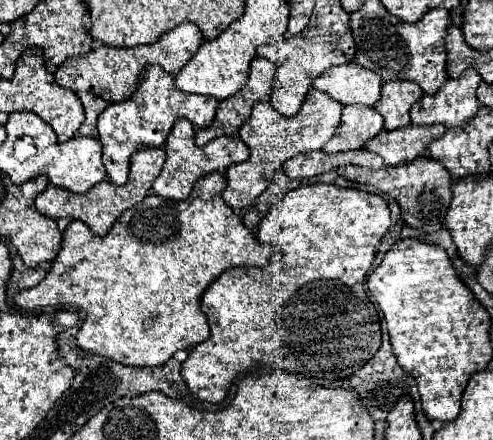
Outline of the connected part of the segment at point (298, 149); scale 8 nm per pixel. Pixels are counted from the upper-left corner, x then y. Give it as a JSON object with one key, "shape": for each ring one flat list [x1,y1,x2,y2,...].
{"shape":[[318,89,308,91,302,109,294,117,280,115,266,101,256,101,250,119,240,129,240,139,250,149,250,159,228,167,226,171,228,185,222,193,222,199,234,209,244,209,252,205,254,199,270,187,274,173,282,169,282,165,290,157,296,157,306,151,320,151,334,137,336,127,340,123,340,113,342,113,342,105]]}

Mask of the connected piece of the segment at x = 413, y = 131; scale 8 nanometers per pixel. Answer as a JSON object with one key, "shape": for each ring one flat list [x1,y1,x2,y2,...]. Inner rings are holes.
{"shape":[[406,125,402,129,378,133,378,137,370,139,366,143,366,149,372,153,378,153,386,165,398,165,404,161,414,161,416,157,422,157,428,149,428,145,444,135,442,125,434,127,420,127,420,125]]}

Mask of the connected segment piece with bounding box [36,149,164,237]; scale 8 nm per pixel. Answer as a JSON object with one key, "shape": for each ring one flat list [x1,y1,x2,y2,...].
{"shape":[[142,149,142,151,132,155,130,175,128,175,126,185,118,187,118,185,114,185,110,181,102,181,102,183,94,185,86,195,74,195,74,193,70,193,66,189,50,185,44,193,40,193,36,197,36,211,46,215,46,217,50,217,50,219,68,217,68,219,84,221,94,235,102,235,104,237,110,231,110,227,114,225,114,221,126,209,130,209,134,203,138,205,142,199,146,199,150,195,152,183,158,177,158,173,162,171,162,165,164,165,164,151,162,149]]}

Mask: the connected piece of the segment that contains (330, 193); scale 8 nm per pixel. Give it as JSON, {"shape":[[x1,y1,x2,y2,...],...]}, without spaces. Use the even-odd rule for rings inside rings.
{"shape":[[306,185,288,191,278,205,271,206,258,225,260,243,276,247,264,269,236,267,224,271,202,295,202,311,210,323,210,337,196,345,182,363,182,377,192,397,220,403,234,379,246,369,262,363,308,379,344,379,354,375,380,343,380,319,364,291,364,279,372,267,376,245,388,233,390,211,386,199,366,191,336,185]]}

